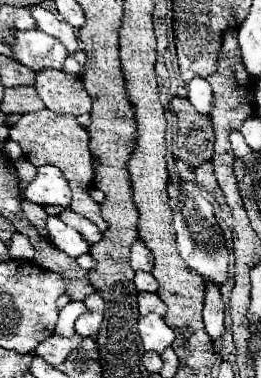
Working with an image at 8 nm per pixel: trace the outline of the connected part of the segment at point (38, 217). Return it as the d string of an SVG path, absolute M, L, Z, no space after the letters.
M23 201L23 211L25 211L27 219L31 221L31 225L41 233L41 237L49 239L49 231L47 231L47 217L49 215L45 213L45 209L39 205L33 205L29 201Z

